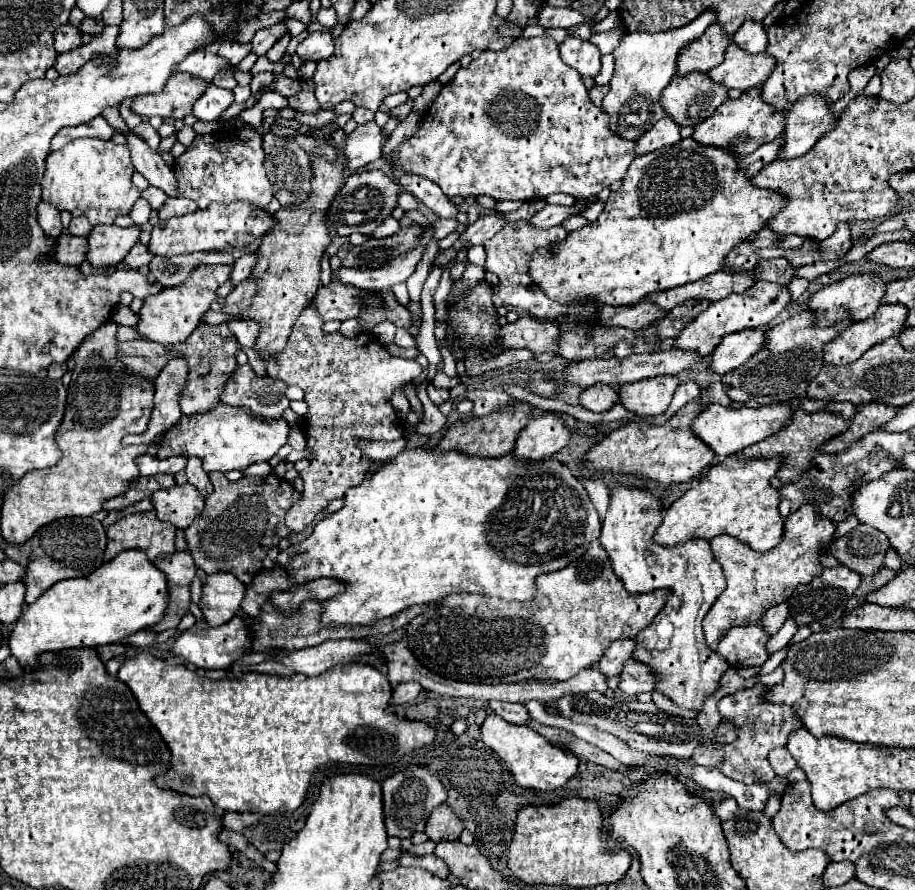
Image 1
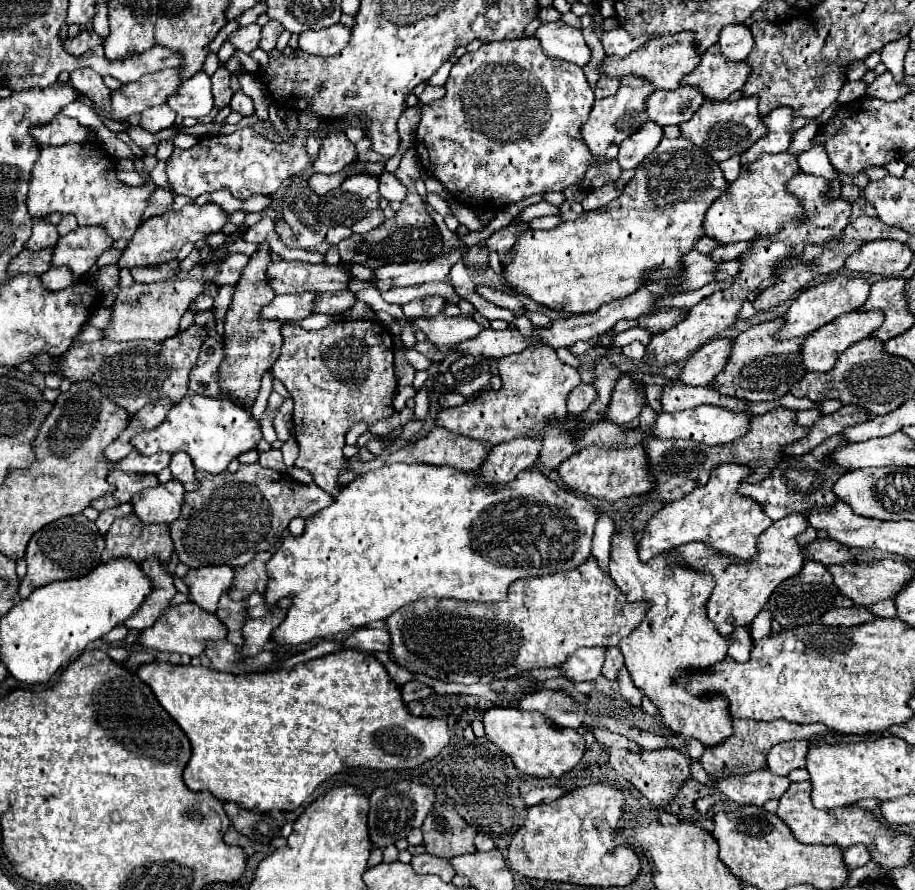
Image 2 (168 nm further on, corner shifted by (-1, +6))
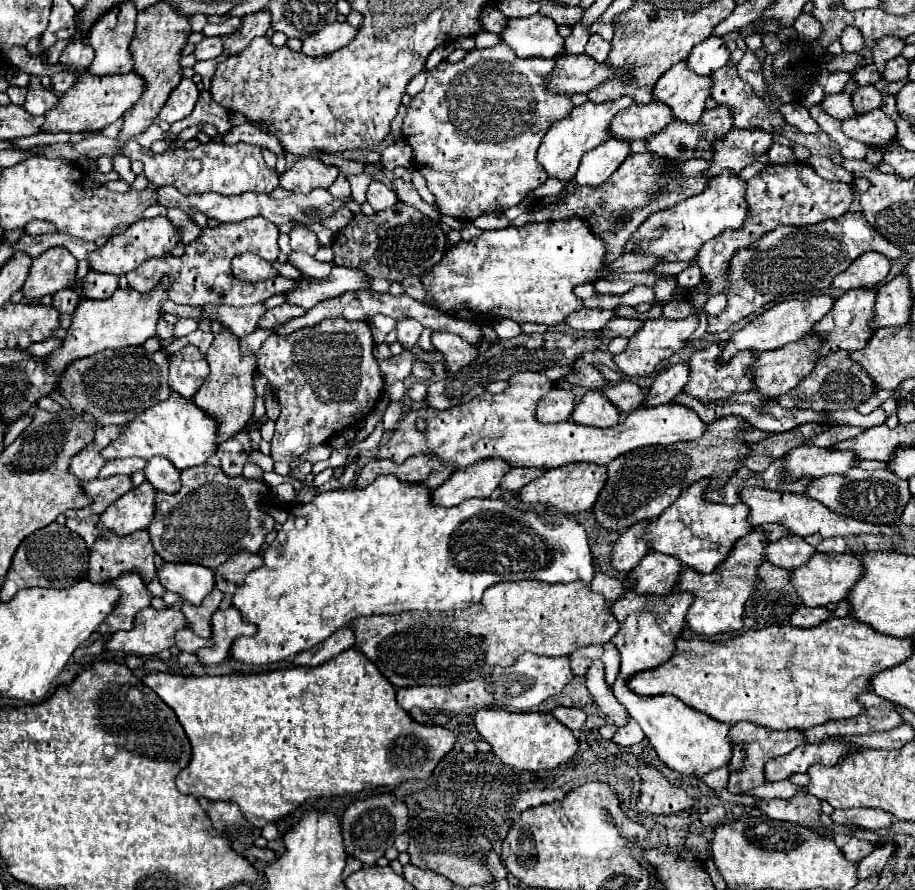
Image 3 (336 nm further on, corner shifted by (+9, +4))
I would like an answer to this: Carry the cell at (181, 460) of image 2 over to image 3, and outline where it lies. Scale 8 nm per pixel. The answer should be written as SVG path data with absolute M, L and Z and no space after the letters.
M155 457L147 461L145 477L155 489L165 491L165 493L175 493L181 487L179 471L173 467L169 459L163 459L163 457Z

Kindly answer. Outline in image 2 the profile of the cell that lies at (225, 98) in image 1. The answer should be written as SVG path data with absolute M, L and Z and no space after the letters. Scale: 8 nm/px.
M197 73L189 81L181 83L181 89L169 97L167 105L179 117L205 117L213 109L213 95L211 95L211 77L207 73Z

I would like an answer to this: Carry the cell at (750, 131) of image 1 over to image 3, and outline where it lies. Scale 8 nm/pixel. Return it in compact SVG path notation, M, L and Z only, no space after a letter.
M719 105L715 109L705 109L699 123L693 123L693 125L685 123L681 119L673 119L667 127L663 127L659 133L655 133L647 139L647 149L655 155L681 159L681 161L687 161L687 159L707 159L709 161L713 155L713 143L719 139L725 139L727 131L731 127L733 127L731 109Z

